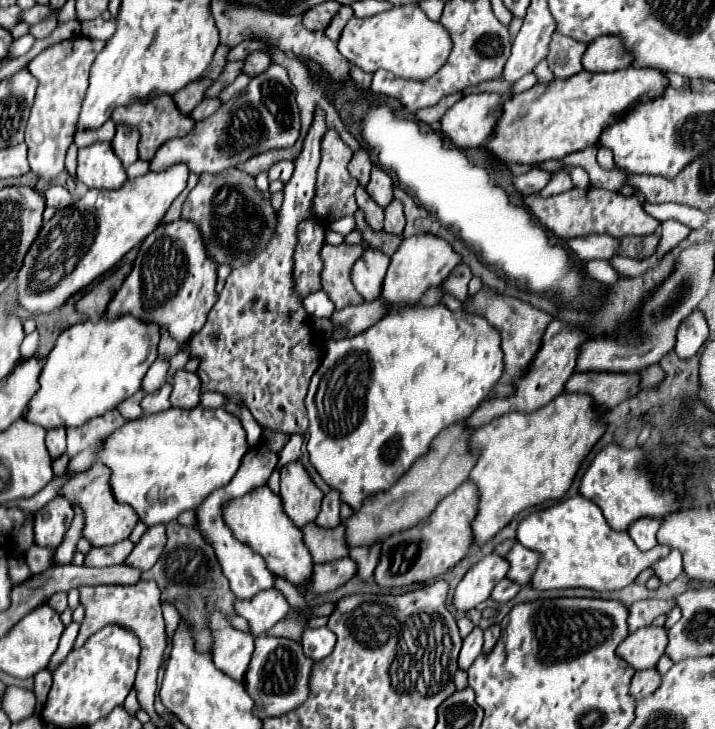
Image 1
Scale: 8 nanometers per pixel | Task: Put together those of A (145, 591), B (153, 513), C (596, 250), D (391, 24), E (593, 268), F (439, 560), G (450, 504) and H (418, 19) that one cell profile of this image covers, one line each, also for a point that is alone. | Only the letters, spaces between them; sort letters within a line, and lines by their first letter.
A
B
C
D H
E
F G

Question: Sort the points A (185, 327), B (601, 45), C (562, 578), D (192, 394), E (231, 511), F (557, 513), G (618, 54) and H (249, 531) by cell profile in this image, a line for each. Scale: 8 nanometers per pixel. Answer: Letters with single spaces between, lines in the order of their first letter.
A
B G
C F
D
E H

